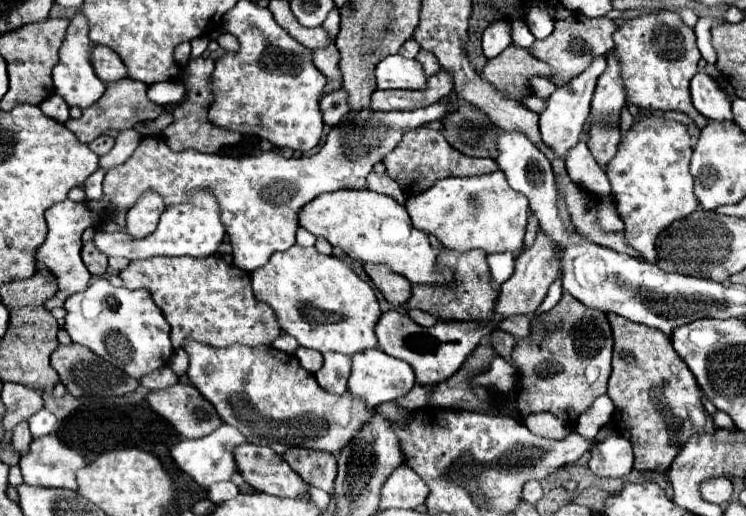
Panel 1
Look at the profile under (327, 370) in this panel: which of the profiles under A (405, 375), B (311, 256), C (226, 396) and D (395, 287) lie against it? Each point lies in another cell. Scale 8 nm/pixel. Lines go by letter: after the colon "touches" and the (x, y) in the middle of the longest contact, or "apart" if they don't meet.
A: touches (349, 373)
B: touches (337, 352)
C: touches (326, 390)
D: apart

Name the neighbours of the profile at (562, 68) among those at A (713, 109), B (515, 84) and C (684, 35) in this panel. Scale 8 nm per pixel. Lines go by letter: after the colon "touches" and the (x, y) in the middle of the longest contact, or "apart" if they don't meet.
A: apart
B: touches (542, 61)
C: touches (613, 37)

